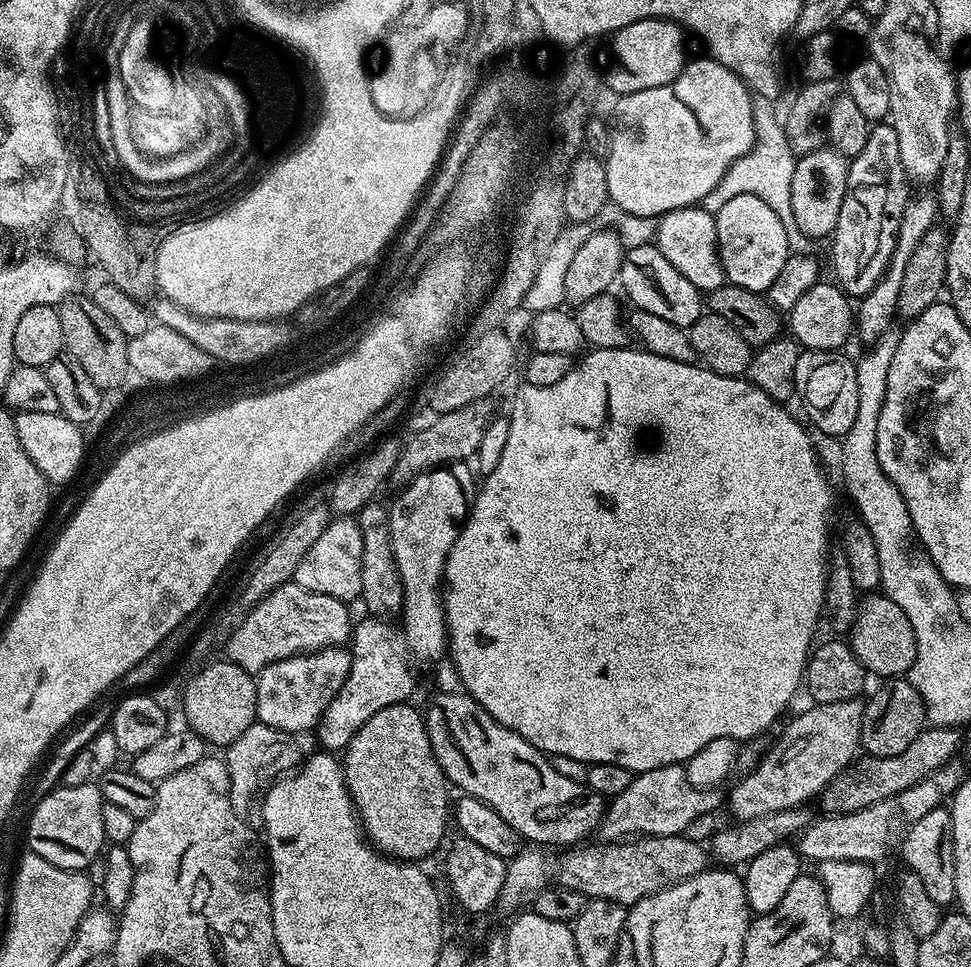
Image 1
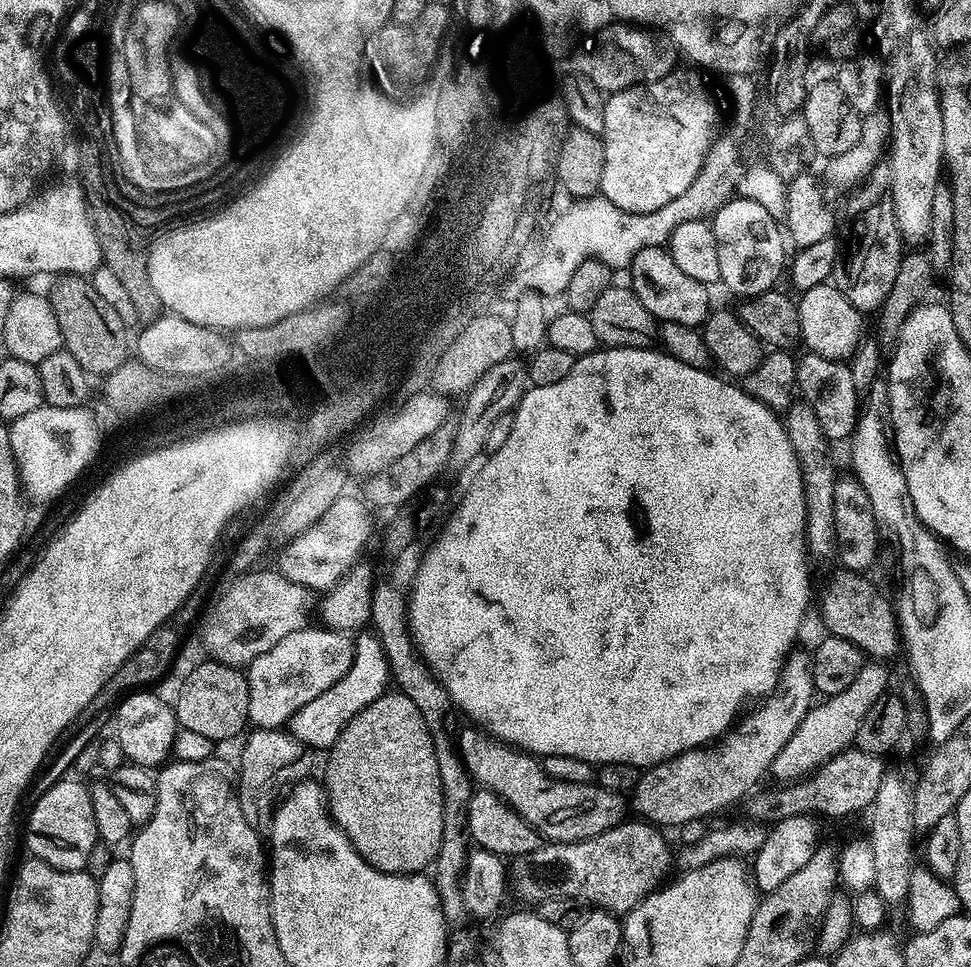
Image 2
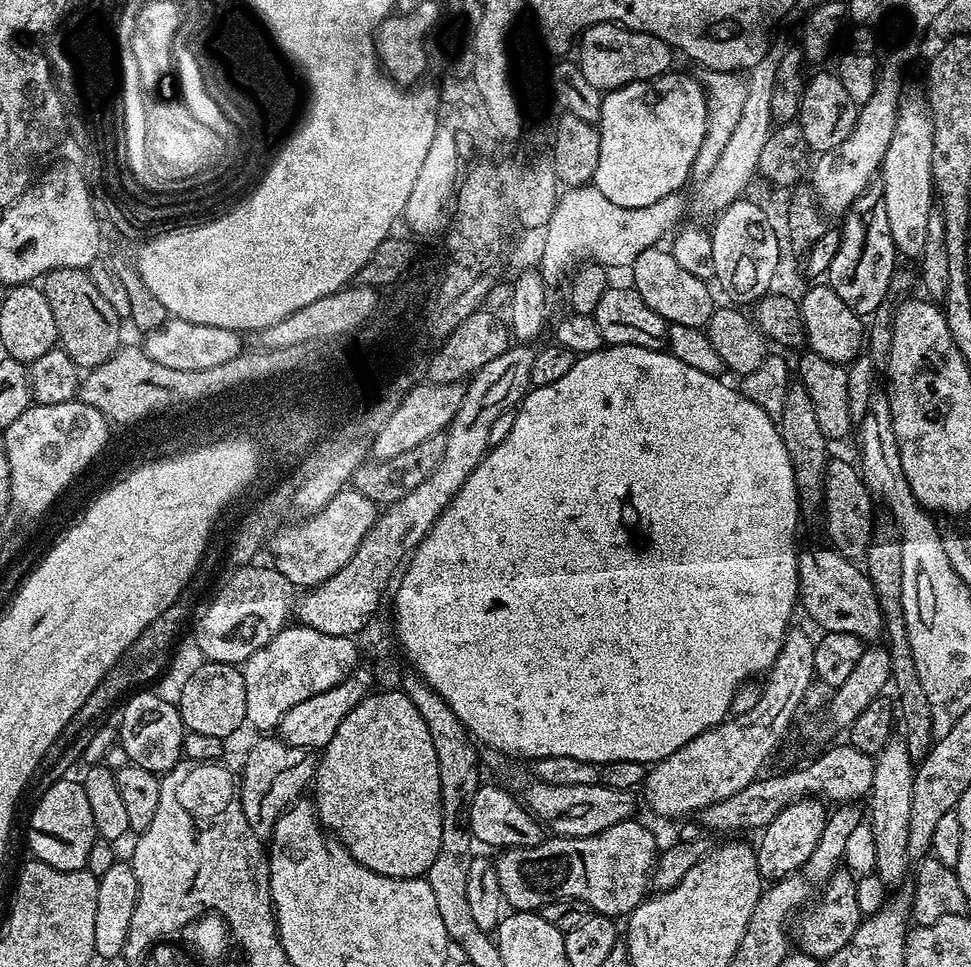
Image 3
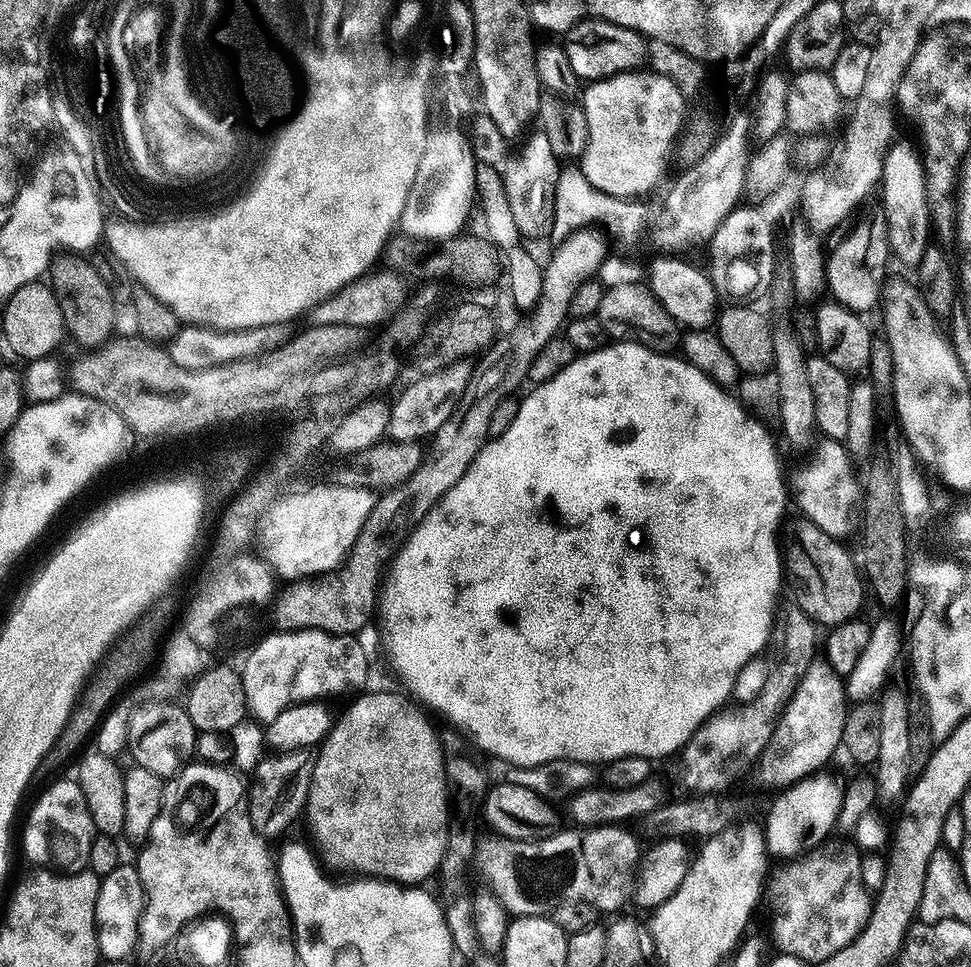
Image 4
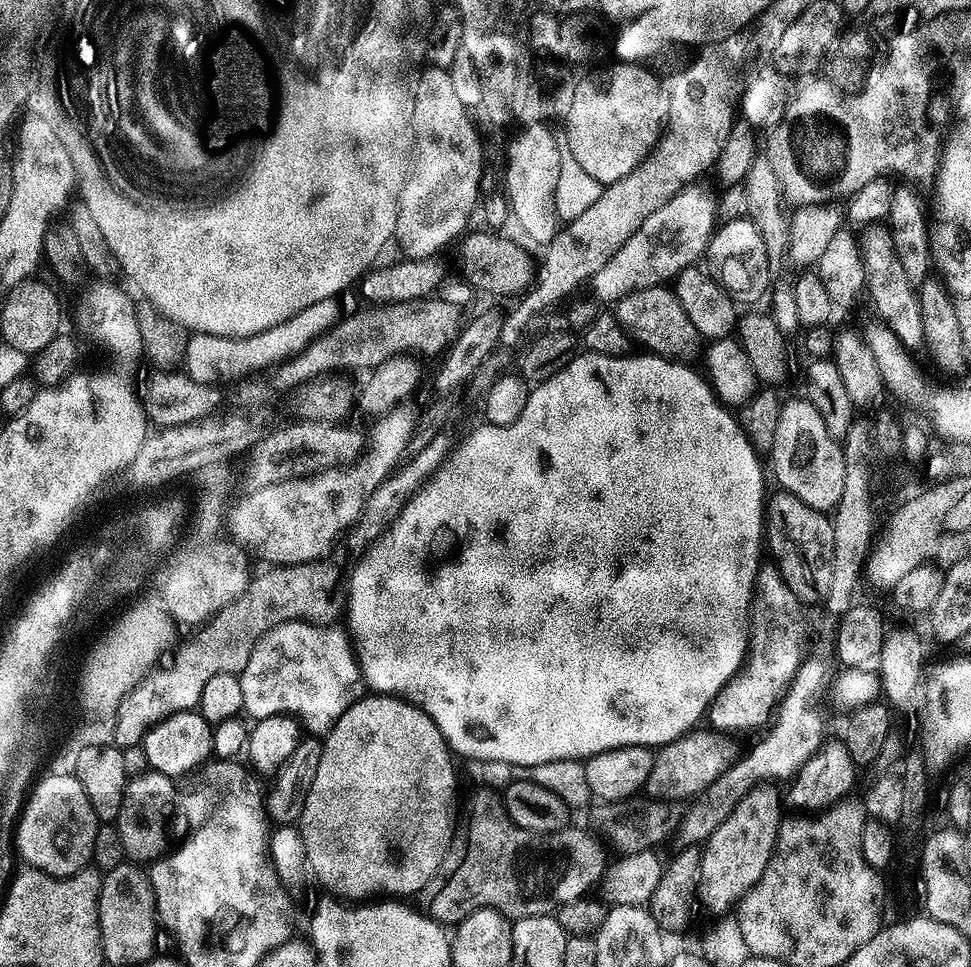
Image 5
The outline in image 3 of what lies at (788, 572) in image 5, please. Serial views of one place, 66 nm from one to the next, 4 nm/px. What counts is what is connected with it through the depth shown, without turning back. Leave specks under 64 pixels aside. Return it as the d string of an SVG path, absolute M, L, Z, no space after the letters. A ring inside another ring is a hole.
M832 546L820 548L817 552L801 551L796 566L800 579L802 608L824 632L853 632L865 642L876 640L880 631L886 628L884 614L875 596L874 586L867 571ZM835 592L848 592L848 596L832 596Z

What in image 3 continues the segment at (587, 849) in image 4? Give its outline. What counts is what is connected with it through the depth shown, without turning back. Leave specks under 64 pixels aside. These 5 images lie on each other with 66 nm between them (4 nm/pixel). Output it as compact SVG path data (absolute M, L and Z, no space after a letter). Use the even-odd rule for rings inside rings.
M623 820L620 824L610 826L593 836L544 838L531 846L503 849L497 855L500 857L495 857L494 863L507 907L522 912L534 912L545 908L550 902L581 900L593 913L609 918L627 917L644 903L658 859L655 834L650 829L643 828L638 820Z

